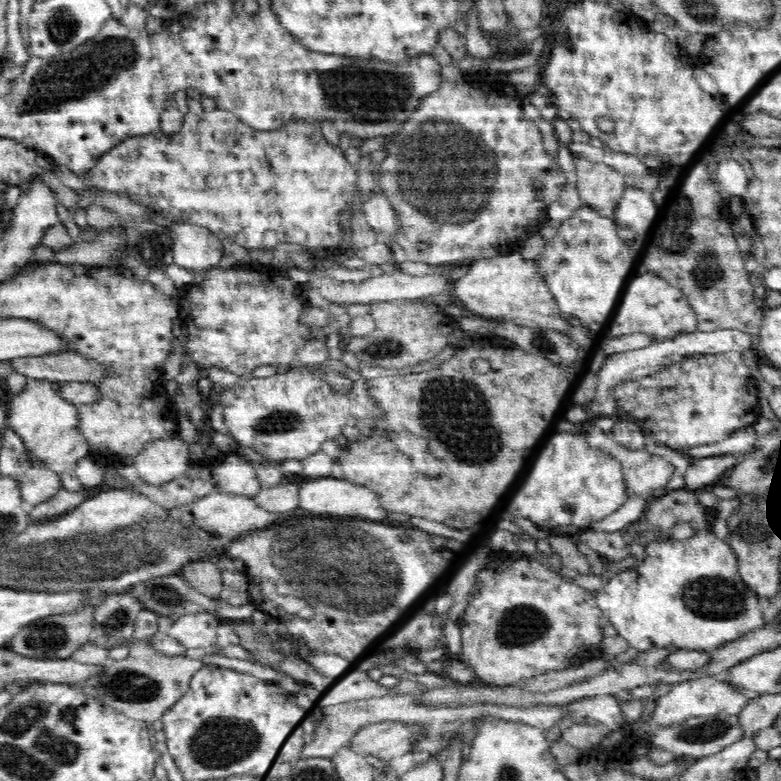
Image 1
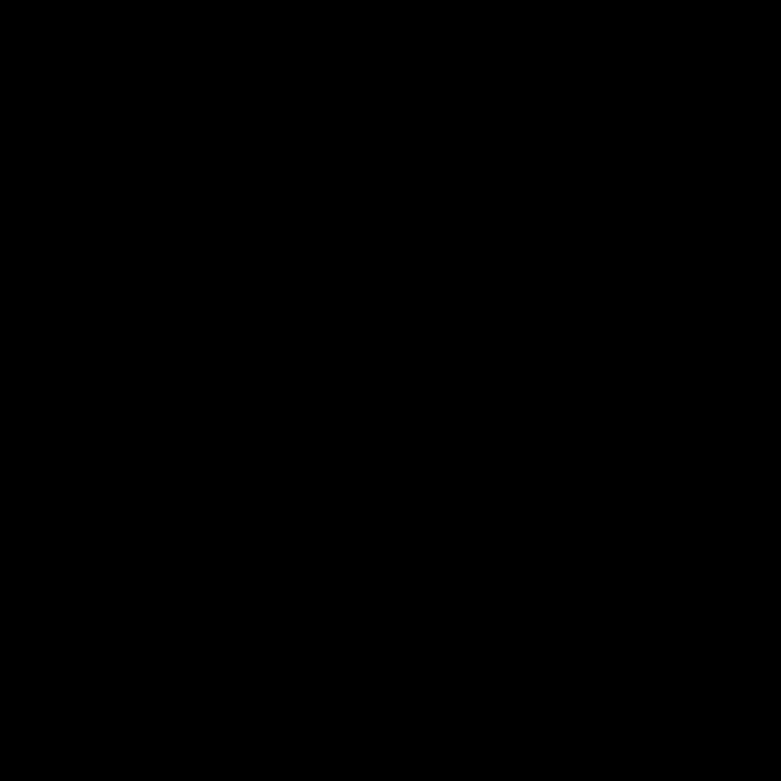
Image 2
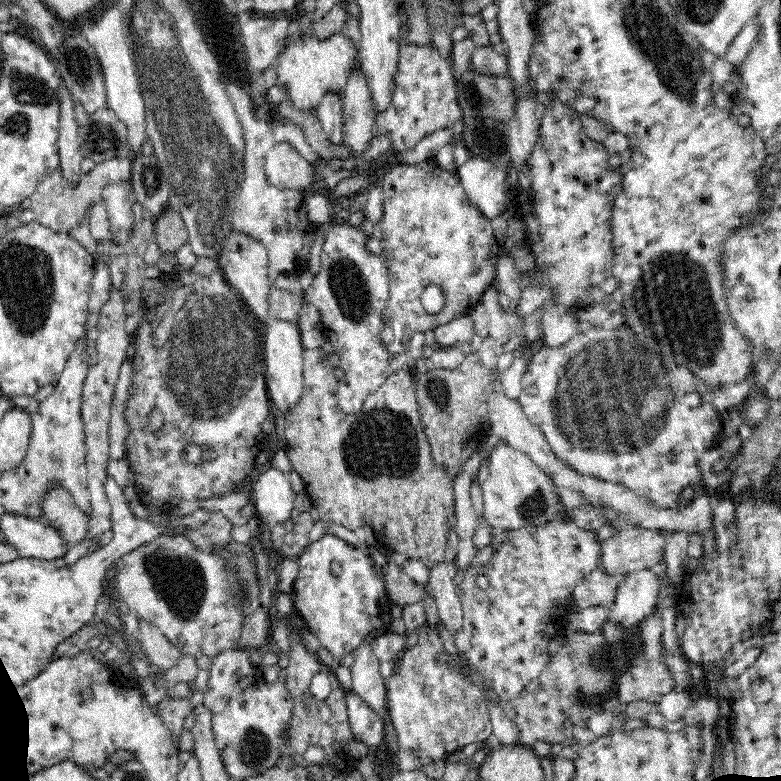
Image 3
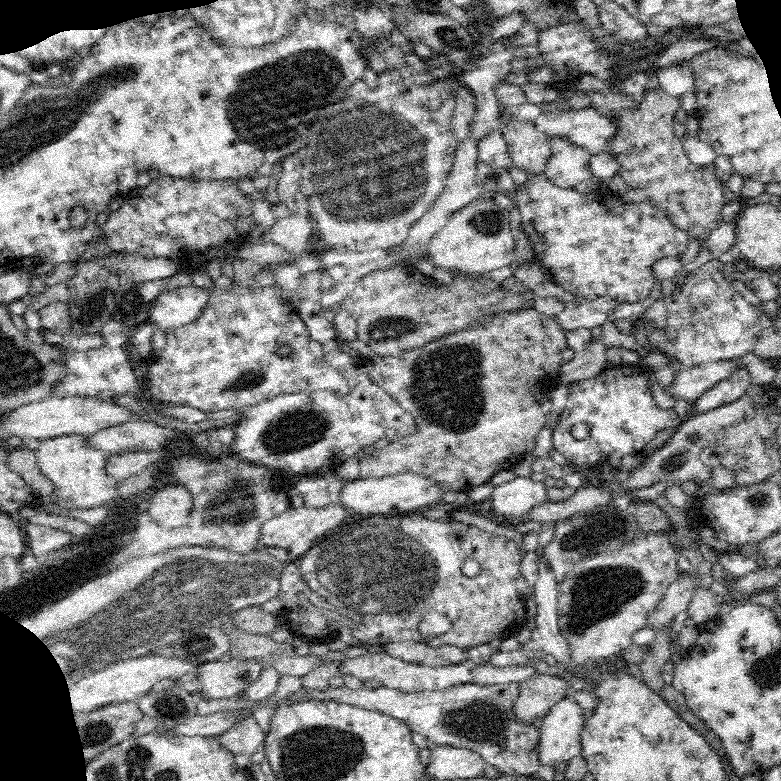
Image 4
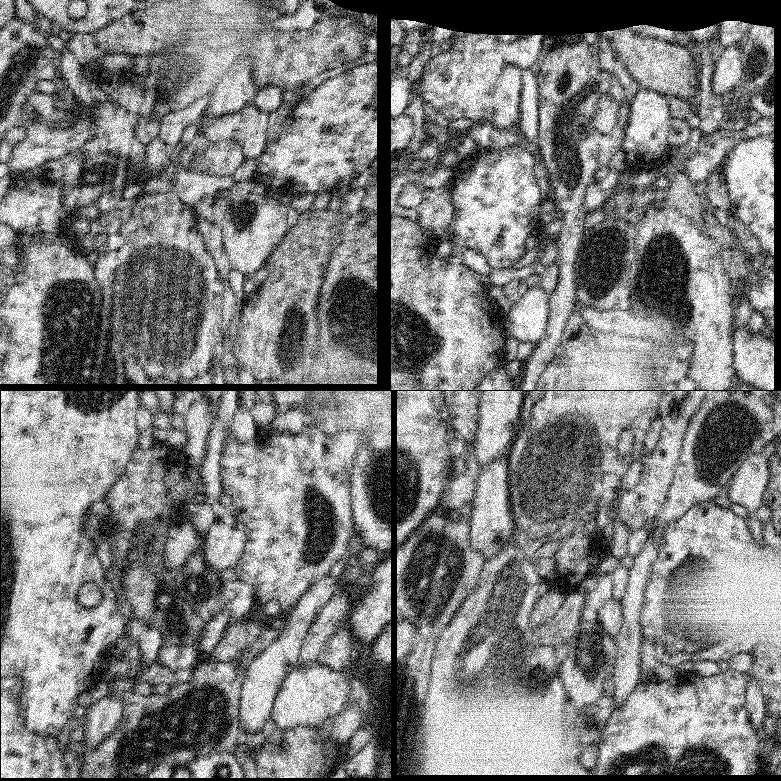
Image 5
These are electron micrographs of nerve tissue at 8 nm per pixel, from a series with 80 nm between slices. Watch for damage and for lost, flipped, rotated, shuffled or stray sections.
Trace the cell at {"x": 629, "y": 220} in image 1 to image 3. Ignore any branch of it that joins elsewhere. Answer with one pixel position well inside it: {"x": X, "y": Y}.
{"x": 635, "y": 602}

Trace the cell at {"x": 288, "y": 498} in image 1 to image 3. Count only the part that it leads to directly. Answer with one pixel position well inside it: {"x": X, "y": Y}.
{"x": 282, "y": 305}

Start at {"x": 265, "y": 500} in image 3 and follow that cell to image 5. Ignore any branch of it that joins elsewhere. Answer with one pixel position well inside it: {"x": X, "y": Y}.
{"x": 529, "y": 315}

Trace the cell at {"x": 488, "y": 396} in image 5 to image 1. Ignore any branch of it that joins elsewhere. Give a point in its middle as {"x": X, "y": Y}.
{"x": 330, "y": 495}

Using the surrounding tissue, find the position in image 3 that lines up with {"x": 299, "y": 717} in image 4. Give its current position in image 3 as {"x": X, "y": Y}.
{"x": 70, "y": 269}

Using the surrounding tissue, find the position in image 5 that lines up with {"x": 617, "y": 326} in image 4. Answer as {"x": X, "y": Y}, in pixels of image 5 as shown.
{"x": 419, "y": 164}

